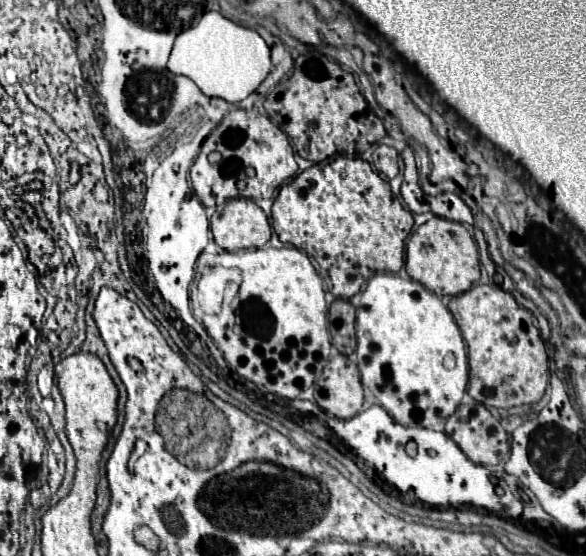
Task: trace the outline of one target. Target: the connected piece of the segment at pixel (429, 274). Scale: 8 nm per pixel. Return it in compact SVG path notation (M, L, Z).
M434 216L408 236L404 268L412 280L420 282L436 296L458 296L480 280L478 246L472 234L460 222Z

